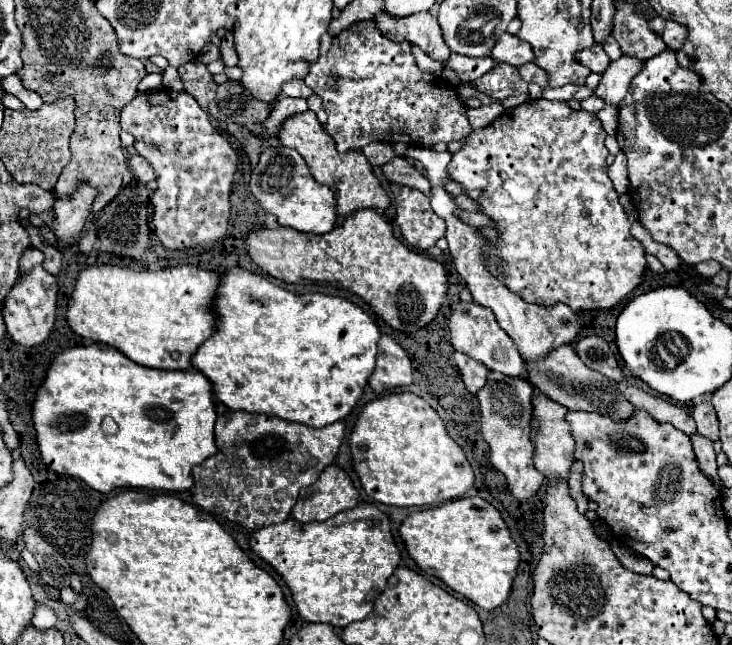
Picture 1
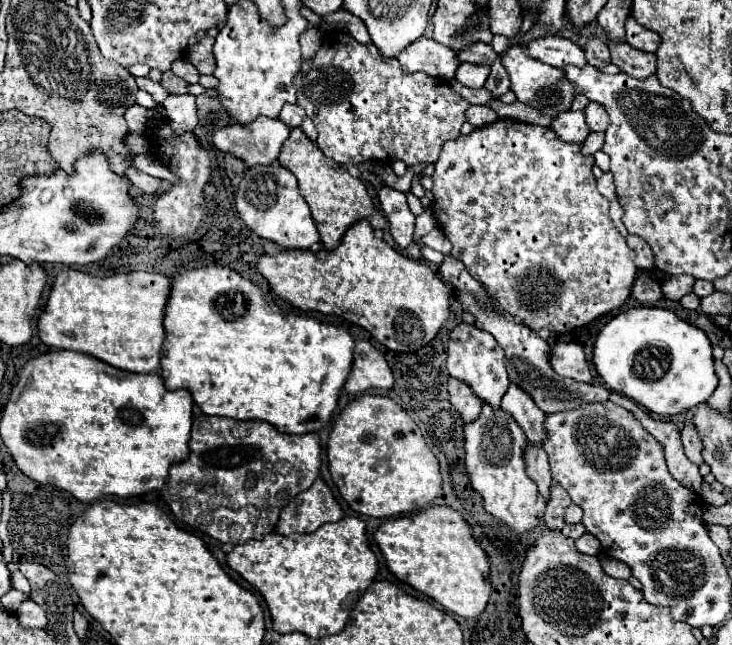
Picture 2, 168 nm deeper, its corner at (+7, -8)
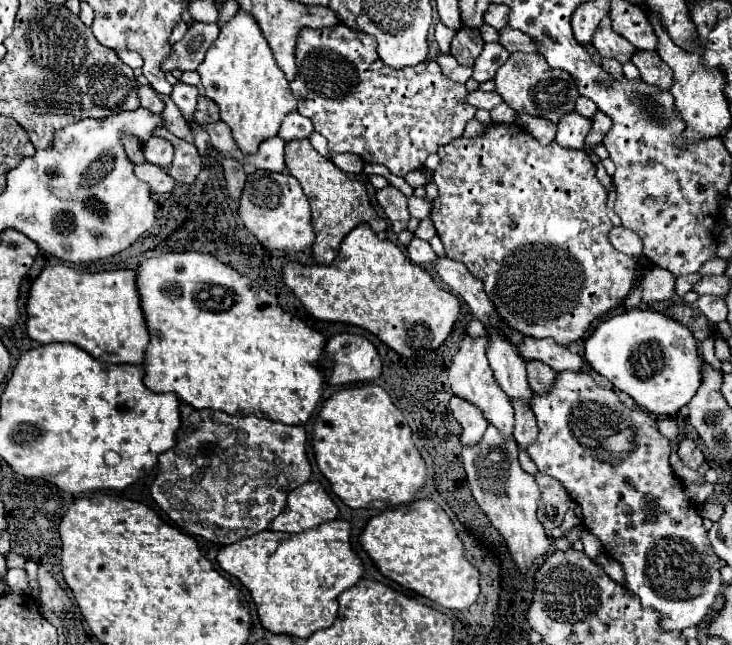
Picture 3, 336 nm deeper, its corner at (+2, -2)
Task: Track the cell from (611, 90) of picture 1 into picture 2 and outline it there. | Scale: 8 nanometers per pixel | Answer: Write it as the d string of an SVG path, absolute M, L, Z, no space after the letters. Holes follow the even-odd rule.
M589 102L589 106L585 108L585 116L587 116L587 126L591 132L605 132L607 130L609 118L601 110L601 106L597 106L597 102Z

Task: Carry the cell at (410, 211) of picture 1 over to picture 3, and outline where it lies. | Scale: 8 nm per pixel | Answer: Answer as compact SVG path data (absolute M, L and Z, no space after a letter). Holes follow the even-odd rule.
M386 186L382 190L376 192L376 200L378 204L384 208L388 220L392 222L392 228L396 234L406 230L406 224L410 220L410 212L408 212L408 198L394 186Z

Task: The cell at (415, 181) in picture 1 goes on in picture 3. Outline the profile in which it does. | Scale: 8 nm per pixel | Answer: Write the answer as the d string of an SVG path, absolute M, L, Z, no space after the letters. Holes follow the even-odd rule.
M342 153L331 157L332 162L349 175L361 173L364 167L363 160L356 154Z

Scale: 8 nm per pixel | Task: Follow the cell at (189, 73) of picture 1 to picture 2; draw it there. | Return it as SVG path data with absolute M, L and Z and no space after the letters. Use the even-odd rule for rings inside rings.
M171 70L163 72L161 86L163 86L169 94L187 94L187 82L183 82L181 78L177 78Z

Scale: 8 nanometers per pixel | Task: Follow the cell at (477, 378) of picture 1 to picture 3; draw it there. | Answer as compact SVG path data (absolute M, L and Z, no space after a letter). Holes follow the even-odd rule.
M456 396L454 402L450 402L450 408L454 418L462 426L462 436L460 436L462 444L468 444L468 446L476 444L486 432L486 424L488 424L480 408L474 408L474 404L470 404L468 400L462 400L460 396Z

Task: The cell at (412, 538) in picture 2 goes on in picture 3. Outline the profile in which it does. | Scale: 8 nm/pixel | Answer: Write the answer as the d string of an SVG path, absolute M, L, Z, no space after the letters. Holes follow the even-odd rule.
M414 500L412 504L380 512L378 516L368 520L368 524L360 536L360 544L370 554L370 558L374 560L374 564L386 578L398 582L400 586L404 586L412 592L418 592L418 594L434 600L436 604L440 604L444 608L466 610L480 596L480 570L468 562L468 558L464 554L466 552L464 542L456 534L452 520L434 500Z

